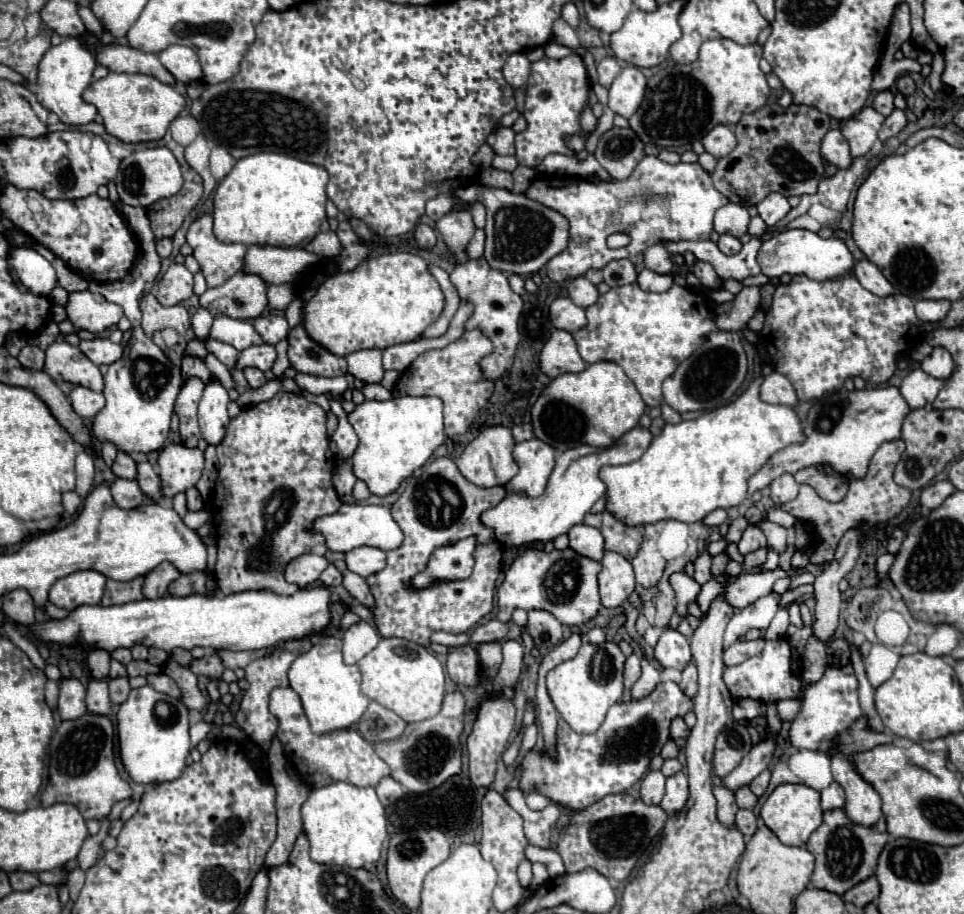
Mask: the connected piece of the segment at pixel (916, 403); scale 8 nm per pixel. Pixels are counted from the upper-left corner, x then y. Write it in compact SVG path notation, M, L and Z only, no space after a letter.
M911 370L911 372L903 378L899 390L901 390L901 396L911 404L911 408L923 408L927 402L933 402L933 400L935 400L935 396L939 394L939 390L943 388L945 382L947 382L947 380L937 380L937 378L929 376L929 374L923 372L923 370Z

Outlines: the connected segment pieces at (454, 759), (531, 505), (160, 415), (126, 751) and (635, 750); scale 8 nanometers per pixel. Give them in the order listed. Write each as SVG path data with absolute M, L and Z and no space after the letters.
M453 692L443 700L443 708L437 716L407 724L403 736L387 742L377 742L377 754L391 770L391 778L407 786L409 792L429 792L441 786L449 776L461 772L461 744L459 734L463 732L463 694Z
M633 428L625 436L617 440L617 444L609 448L595 448L587 444L579 444L575 448L565 450L549 476L547 488L537 498L523 498L519 494L507 494L495 508L489 508L481 514L481 522L495 530L499 542L507 546L527 546L533 542L549 542L559 534L567 534L571 526L581 524L583 516L591 510L591 506L605 496L605 484L599 478L599 470L611 464L629 464L643 456L649 448L653 436L645 428Z
M141 328L131 330L131 340L125 348L125 354L121 356L119 362L113 362L105 374L105 408L93 418L93 436L101 442L113 442L119 450L123 452L155 452L161 450L167 436L169 436L169 424L171 424L171 414L175 406L175 398L183 386L183 376L179 366L171 364L171 360L163 354L159 346L153 344L149 336Z
M151 686L133 688L129 698L119 706L117 730L119 730L119 756L133 782L137 784L169 782L179 778L181 772L185 770L191 742L187 706L179 698L161 694Z
M661 682L643 700L613 704L605 722L593 734L577 734L565 724L565 720L559 720L557 760L541 762L541 754L531 750L521 762L521 790L537 790L571 810L583 810L607 794L625 792L649 770L651 758L659 754L669 740L671 720L675 716L685 716L689 710L693 710L693 700L689 700L675 682Z

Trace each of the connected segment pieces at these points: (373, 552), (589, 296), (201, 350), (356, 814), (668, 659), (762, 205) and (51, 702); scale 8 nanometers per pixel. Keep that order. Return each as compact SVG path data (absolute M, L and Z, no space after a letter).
M359 546L345 554L347 568L363 578L385 568L385 552L371 546Z
M585 276L573 278L573 280L569 282L567 290L569 290L569 298L571 298L577 306L581 306L581 308L587 308L587 306L595 304L597 298L599 298L599 292L597 292L595 284L591 284Z
M191 340L189 344L187 344L187 348L185 348L185 352L183 352L183 356L195 356L195 358L205 358L209 352L207 352L207 348L203 346L203 342L201 340Z
M333 782L315 788L301 806L301 816L305 836L311 844L313 862L363 868L365 864L379 860L383 840L387 838L387 820L375 788L359 788L347 782Z
M673 628L663 630L655 646L655 658L663 668L683 670L691 662L689 640L679 630L673 630Z
M771 192L765 200L757 204L757 210L767 226L775 226L791 210L791 206L785 196L781 196L779 192Z
M47 680L45 686L45 702L51 710L57 710L57 696L59 696L59 684L53 680Z

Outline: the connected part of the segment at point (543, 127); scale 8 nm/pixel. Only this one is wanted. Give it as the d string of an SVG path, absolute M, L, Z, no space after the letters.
M569 54L561 60L541 58L531 64L531 76L527 82L527 98L525 98L525 120L527 130L519 132L515 138L517 146L517 162L529 168L537 168L547 154L573 154L565 146L565 136L583 136L579 128L581 110L587 104L589 96L589 78L585 64L579 54Z

